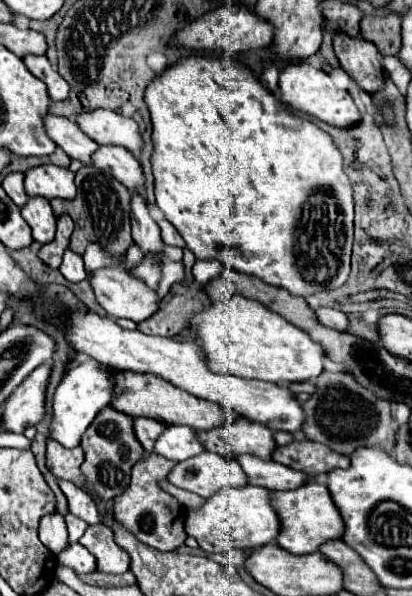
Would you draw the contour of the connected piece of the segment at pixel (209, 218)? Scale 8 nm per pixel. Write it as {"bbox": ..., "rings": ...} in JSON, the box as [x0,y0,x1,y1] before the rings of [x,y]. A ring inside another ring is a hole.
{"bbox":[145,53,353,297],"rings":[[[191,53],[175,67],[165,69],[149,83],[145,91],[145,101],[149,105],[153,121],[153,175],[157,207],[165,213],[165,219],[181,233],[187,247],[195,253],[197,259],[219,259],[231,271],[253,275],[263,283],[283,287],[297,297],[309,297],[319,291],[331,291],[347,281],[351,271],[353,245],[353,189],[347,175],[343,173],[343,157],[325,131],[321,131],[315,123],[293,115],[287,109],[281,111],[279,99],[273,93],[269,93],[261,85],[261,81],[255,79],[249,67],[217,55],[203,56]]]}

